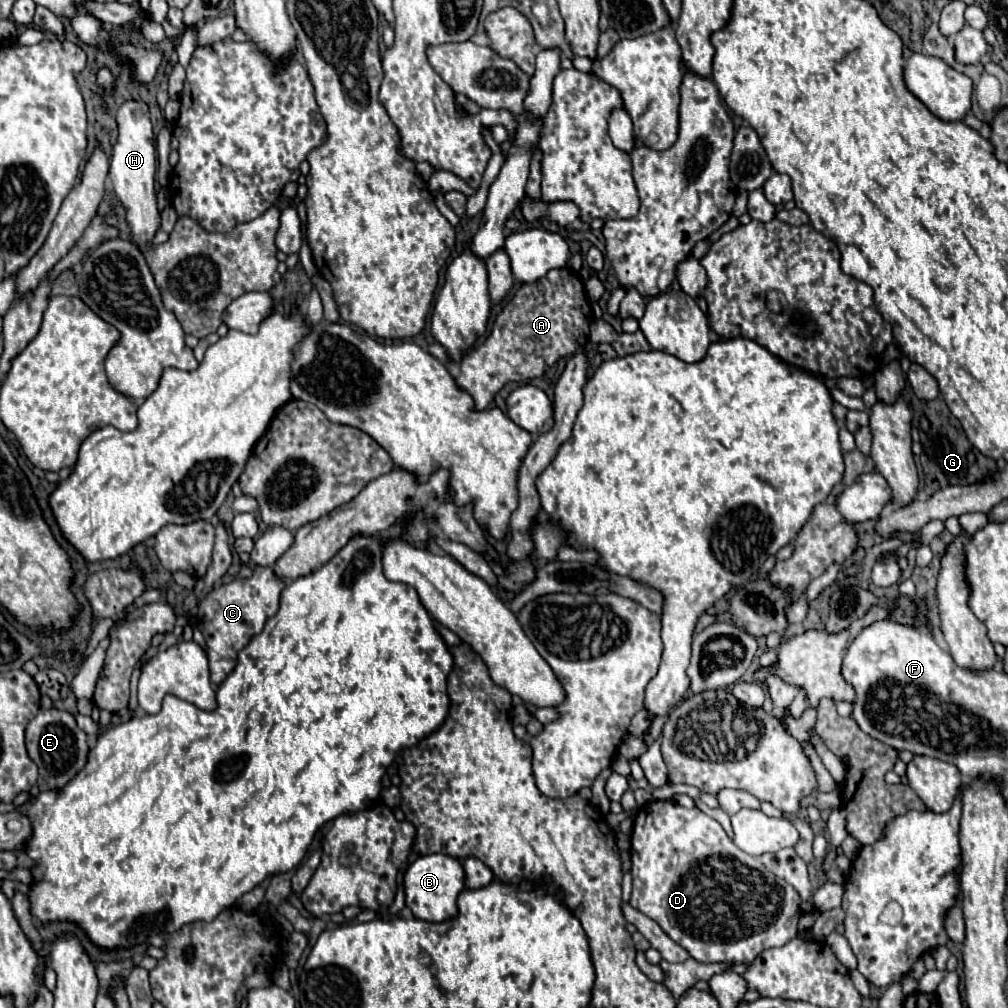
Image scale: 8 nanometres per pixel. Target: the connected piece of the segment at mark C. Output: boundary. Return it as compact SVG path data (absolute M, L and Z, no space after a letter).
M254 567L252 577L236 579L228 585L220 585L210 591L198 603L196 627L202 631L208 647L208 663L210 663L210 681L220 685L236 667L238 653L248 641L258 635L264 623L276 615L280 593L286 587L286 581L280 579L272 567Z

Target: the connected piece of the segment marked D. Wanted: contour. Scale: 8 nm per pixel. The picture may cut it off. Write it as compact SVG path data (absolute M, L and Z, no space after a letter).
M652 801L634 817L632 831L632 895L630 905L654 919L662 931L684 947L700 963L748 965L768 947L782 947L798 935L802 915L814 911L814 901L804 901L800 893L782 877L770 873L756 857L740 851L718 821L700 809L686 809L676 801Z

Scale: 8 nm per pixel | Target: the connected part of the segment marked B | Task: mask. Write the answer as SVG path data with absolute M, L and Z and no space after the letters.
M426 855L418 857L404 873L404 889L406 889L406 905L418 919L430 923L442 923L444 919L456 917L456 899L460 891L466 889L464 885L464 867L456 857L450 855Z

